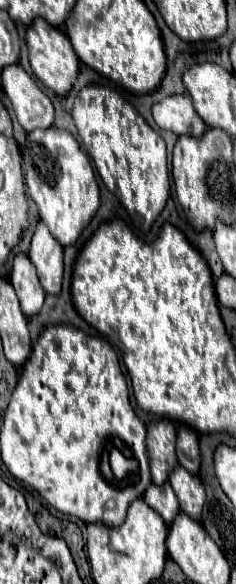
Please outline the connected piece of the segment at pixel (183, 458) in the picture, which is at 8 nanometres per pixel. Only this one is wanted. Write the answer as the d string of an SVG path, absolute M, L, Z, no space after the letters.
M184 426L178 432L176 454L178 454L180 466L196 476L198 468L200 468L200 450L198 450L198 434L192 428Z

